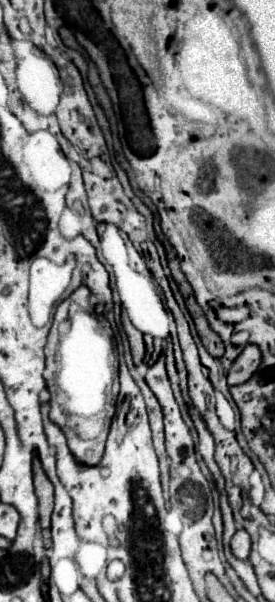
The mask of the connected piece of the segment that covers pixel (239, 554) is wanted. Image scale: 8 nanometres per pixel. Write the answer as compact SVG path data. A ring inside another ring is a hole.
M236 530L236 534L232 536L232 540L230 540L230 548L232 548L232 554L236 556L236 558L240 558L240 560L246 560L248 558L248 554L250 554L250 546L252 546L252 542L250 542L250 536L248 536L248 532L246 530Z

